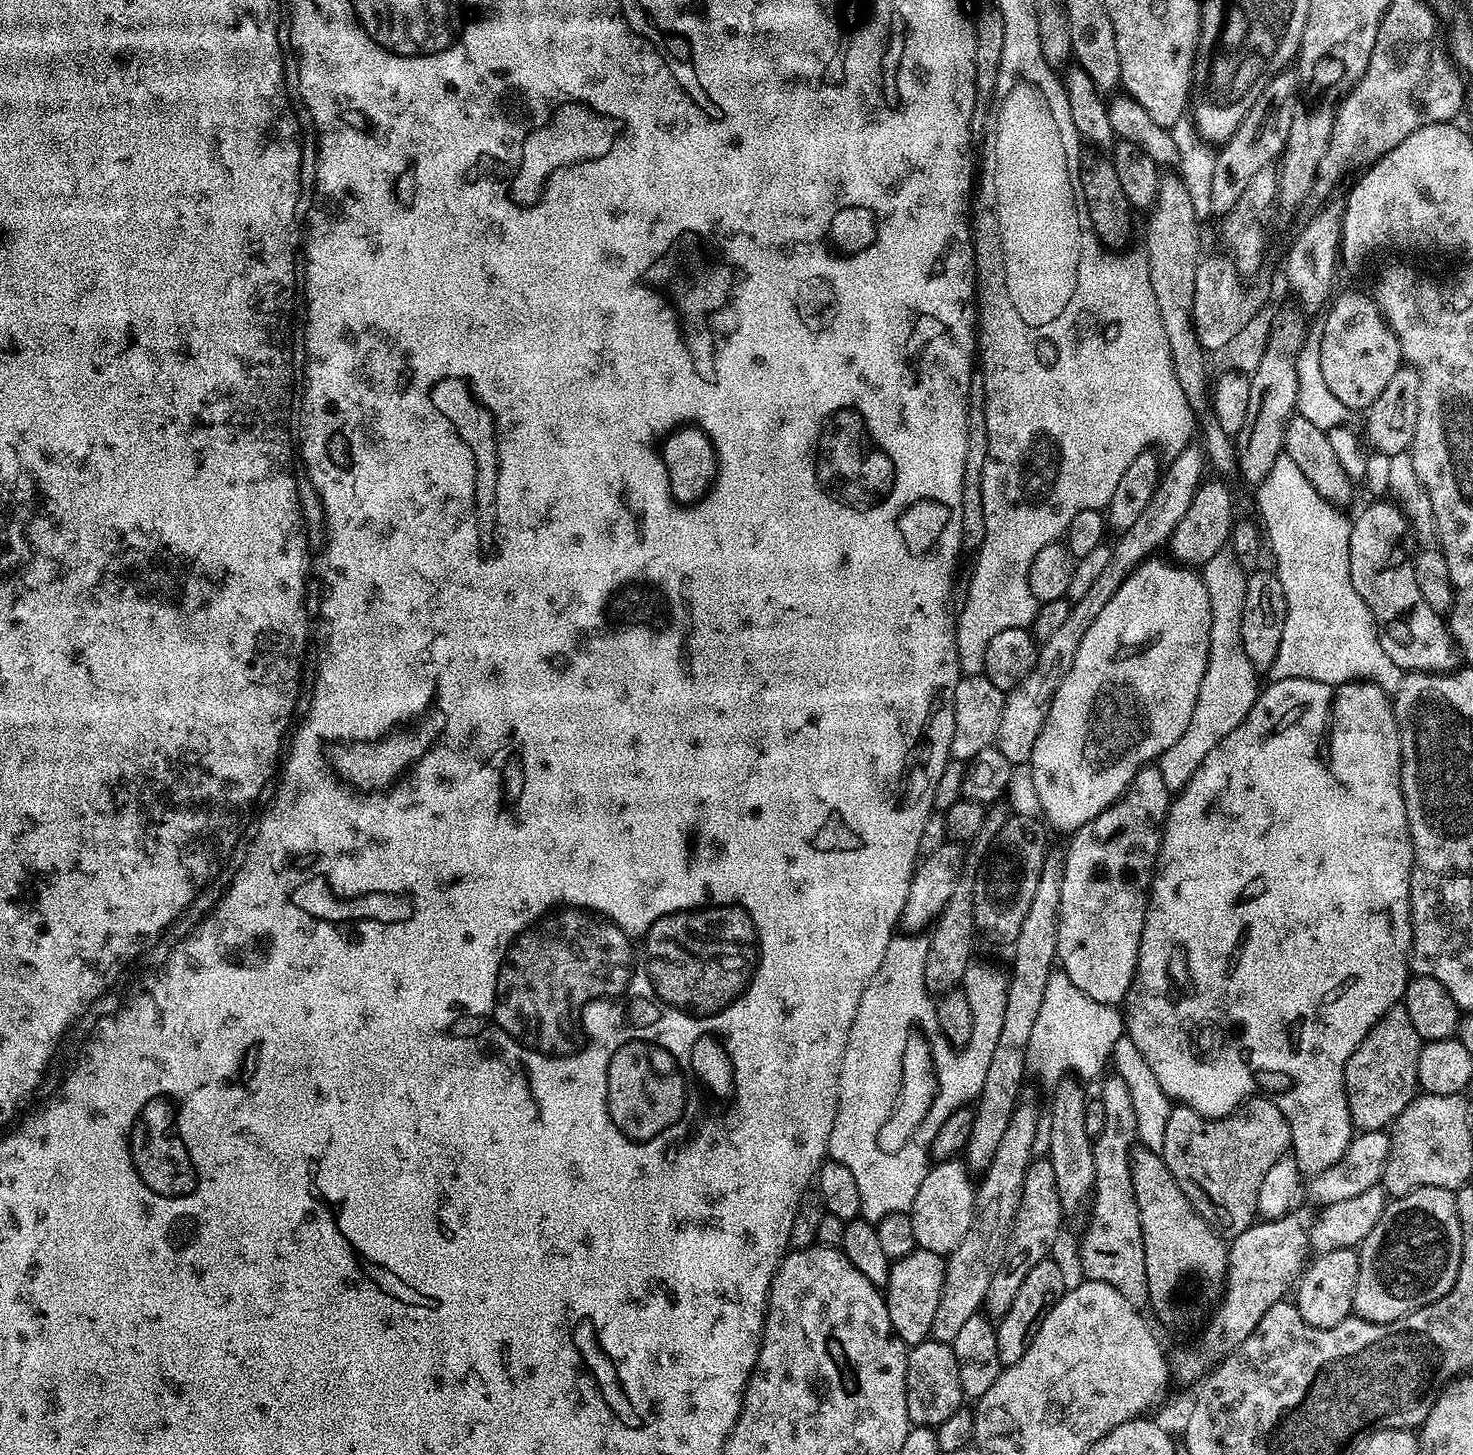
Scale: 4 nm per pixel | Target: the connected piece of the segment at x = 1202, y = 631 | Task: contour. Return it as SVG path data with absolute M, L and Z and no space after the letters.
M1149 558L1142 561L1126 577L1122 586L1114 594L1114 598L1110 598L1110 602L1102 606L1102 611L1098 613L1098 618L1094 618L1090 630L1086 630L1086 635L1082 637L1082 642L1078 646L1078 654L1074 654L1074 666L1070 666L1066 678L1062 678L1062 686L1058 686L1058 694L1054 694L1050 714L1046 714L1042 734L1038 734L1038 742L1034 742L1030 769L1032 768L1032 788L1036 791L1036 800L1044 811L1043 819L1065 834L1077 832L1083 824L1098 818L1098 814L1105 812L1123 796L1140 770L1159 761L1162 753L1170 750L1170 746L1174 746L1174 742L1178 742L1178 738L1186 734L1186 726L1190 726L1190 714L1194 714L1194 706L1198 702L1198 690L1202 686L1202 678L1206 674L1210 654L1210 622L1212 621L1210 594L1206 594L1204 577L1195 567L1185 566L1171 559L1168 559L1169 561L1156 559Z

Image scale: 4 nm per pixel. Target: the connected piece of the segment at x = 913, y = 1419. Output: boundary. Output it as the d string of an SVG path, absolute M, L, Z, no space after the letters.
M931 1338L908 1348L906 1362L906 1410L909 1425L936 1430L950 1414L965 1403L962 1382L958 1379L958 1358L954 1358L951 1344Z

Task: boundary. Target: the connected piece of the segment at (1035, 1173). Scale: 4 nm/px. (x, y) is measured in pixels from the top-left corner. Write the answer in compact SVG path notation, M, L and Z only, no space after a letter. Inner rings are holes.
M1046 1158L1033 1159L1024 1175L1024 1193L1020 1205L1016 1208L1016 1218L1012 1221L1010 1239L1006 1244L1006 1251L996 1265L996 1271L990 1282L986 1312L989 1317L999 1318L1014 1306L1014 1298L1018 1294L1018 1286L1030 1274L1038 1262L1042 1262L1049 1255L1048 1252L1056 1244L1060 1236L1060 1223L1066 1216L1066 1209L1060 1204L1058 1186L1054 1182L1054 1166Z

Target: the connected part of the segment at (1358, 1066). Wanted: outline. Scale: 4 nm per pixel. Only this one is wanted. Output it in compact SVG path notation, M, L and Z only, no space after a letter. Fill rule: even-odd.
M1402 1006L1392 1009L1366 1034L1366 1038L1354 1050L1344 1068L1344 1085L1348 1091L1348 1105L1353 1125L1360 1132L1379 1132L1387 1129L1406 1110L1406 1106L1418 1095L1420 1079L1420 1049L1422 1041L1418 1030L1414 1030L1414 1022L1410 1022L1410 1014Z

